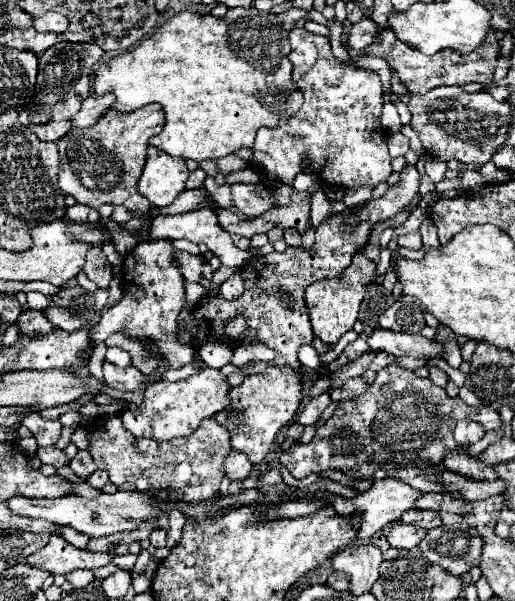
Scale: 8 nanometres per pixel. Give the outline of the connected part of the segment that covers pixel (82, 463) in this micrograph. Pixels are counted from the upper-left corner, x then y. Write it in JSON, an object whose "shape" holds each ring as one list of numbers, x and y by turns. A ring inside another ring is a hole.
{"shape":[[78,450,78,454,70,460,70,468,74,470,76,476,80,476,82,480,86,480,92,472,96,472,96,464,92,460,92,456,88,454,88,450]]}

